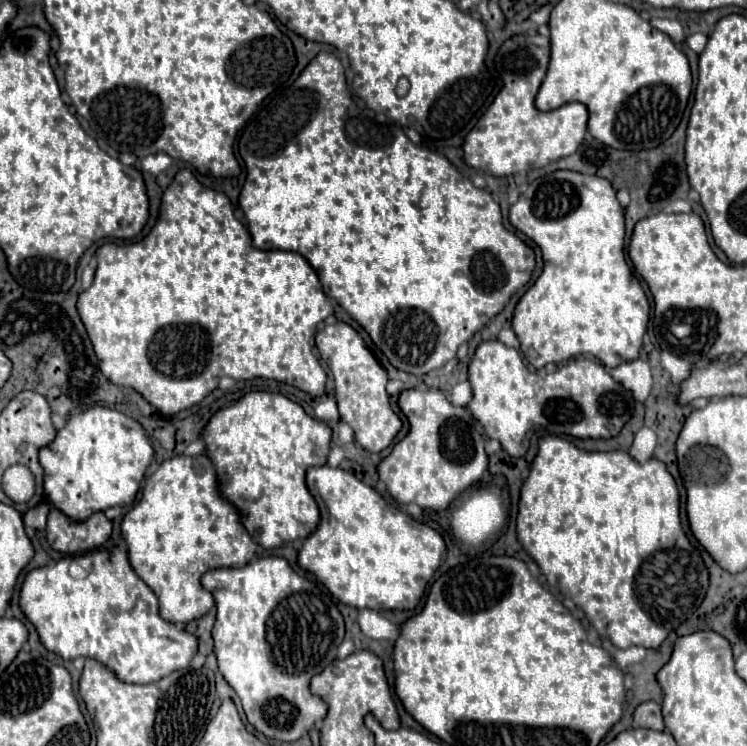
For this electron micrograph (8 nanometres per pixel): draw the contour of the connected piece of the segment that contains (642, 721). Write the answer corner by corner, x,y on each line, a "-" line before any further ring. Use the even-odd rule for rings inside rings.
654,700
642,702
634,712
634,724
640,728
648,728
648,730
664,730
662,704

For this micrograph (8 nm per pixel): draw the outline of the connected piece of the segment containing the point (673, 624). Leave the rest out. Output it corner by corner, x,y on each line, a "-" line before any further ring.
547,435
539,440
538,456
532,462
530,476
522,484
520,494
520,506
518,506
518,542
524,546
524,550
534,558
534,562
540,566
540,570
546,574
548,582
562,588
562,594
572,598
576,606
580,606
590,624
598,630
598,634
604,638
608,636
610,642
618,648
630,648
630,646
644,646
644,648
658,648
666,636
676,630
688,616
696,612
696,608
702,604
706,590
708,590
708,570
704,566
704,560
700,552
690,544
682,522
680,522
680,492
676,486
676,480
668,472
666,464
652,458
644,464
638,464
627,451
616,450
610,452
588,452
570,442
567,438
557,435

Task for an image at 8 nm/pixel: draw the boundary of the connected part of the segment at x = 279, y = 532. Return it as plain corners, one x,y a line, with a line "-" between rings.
250,392
232,406
218,410
208,422
202,438
218,474
224,476
224,496
240,510
246,530
262,548
280,548
288,542
304,540
316,530
320,522
320,510
306,488
306,470
312,466
324,466
328,462
332,428
326,422
310,418
300,404
284,398
282,394

